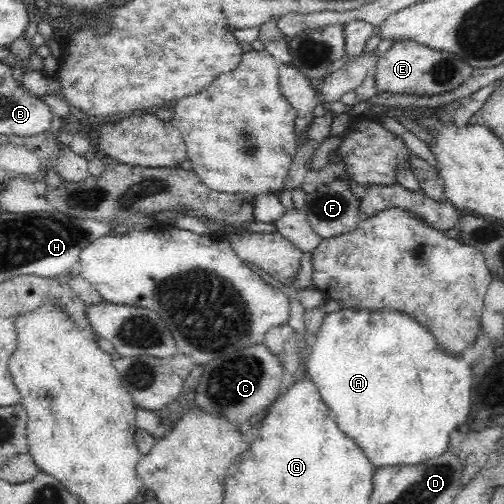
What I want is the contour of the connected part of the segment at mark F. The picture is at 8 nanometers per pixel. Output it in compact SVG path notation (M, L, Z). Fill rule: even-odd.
M338 177L330 184L318 185L314 192L306 195L304 214L307 216L310 226L322 239L350 232L356 228L361 220L358 216L361 200L356 199L352 189L350 189L349 182L349 179Z

